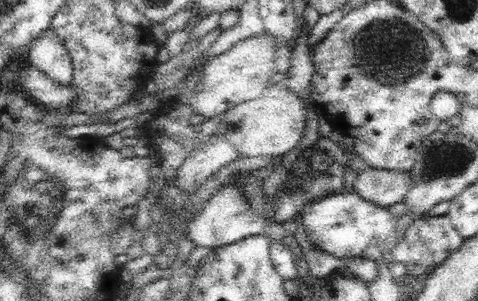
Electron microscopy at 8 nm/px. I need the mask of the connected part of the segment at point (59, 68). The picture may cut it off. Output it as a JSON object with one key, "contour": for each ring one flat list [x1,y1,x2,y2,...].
{"contour":[[50,28,31,41,29,52,23,59,56,83,68,85,72,81,73,63,70,53]]}

